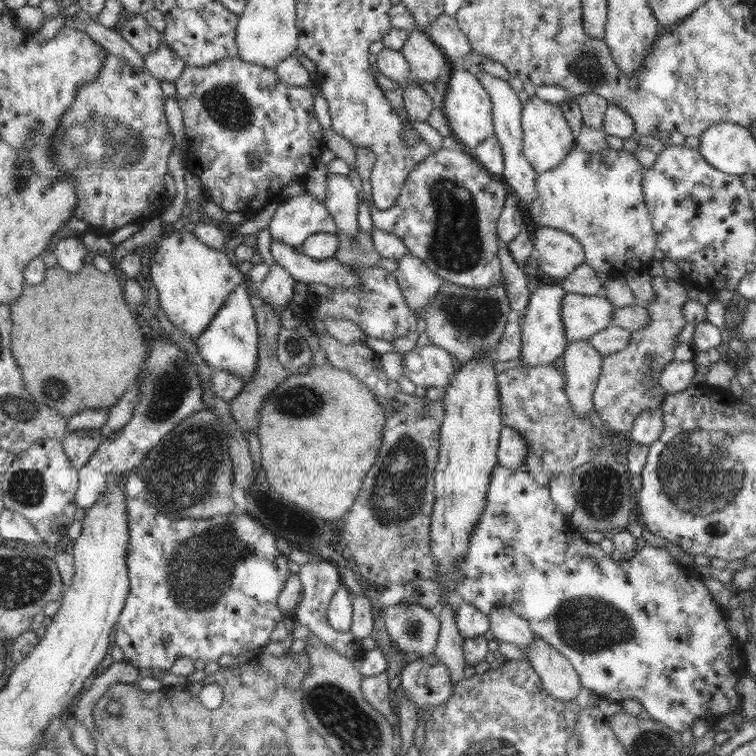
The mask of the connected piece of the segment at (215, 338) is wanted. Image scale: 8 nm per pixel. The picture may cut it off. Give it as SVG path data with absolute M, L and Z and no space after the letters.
M245 280L230 293L210 324L195 339L200 356L212 368L237 374L246 381L251 380L257 371L259 334L253 303L252 293Z

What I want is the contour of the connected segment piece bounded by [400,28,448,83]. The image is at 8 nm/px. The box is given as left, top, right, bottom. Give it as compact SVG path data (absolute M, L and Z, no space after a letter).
M417 28L409 32L408 40L400 52L408 62L410 78L424 82L433 83L440 76L442 68L448 64L440 48L433 44L425 31Z

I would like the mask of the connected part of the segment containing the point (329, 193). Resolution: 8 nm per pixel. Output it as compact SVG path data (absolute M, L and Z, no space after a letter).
M328 172L324 203L342 234L350 238L360 234L357 219L359 200L348 175Z

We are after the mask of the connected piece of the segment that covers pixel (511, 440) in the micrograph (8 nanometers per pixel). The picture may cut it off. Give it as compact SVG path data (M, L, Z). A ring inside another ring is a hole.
M503 425L497 448L497 465L504 468L519 468L525 464L527 444L523 436L512 427Z

